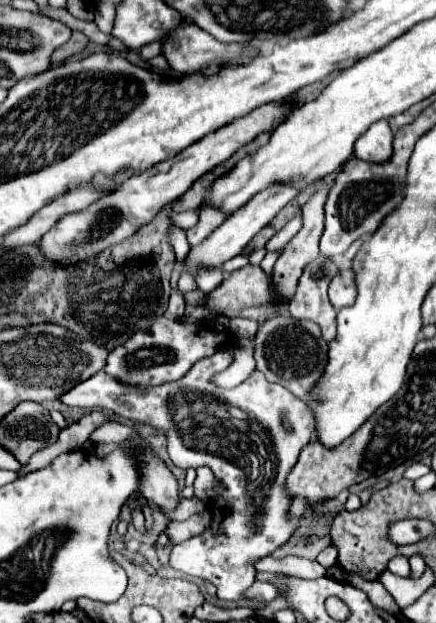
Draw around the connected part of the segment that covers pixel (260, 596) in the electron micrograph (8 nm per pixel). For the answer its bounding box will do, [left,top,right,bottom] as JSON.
[247,582,279,602]

